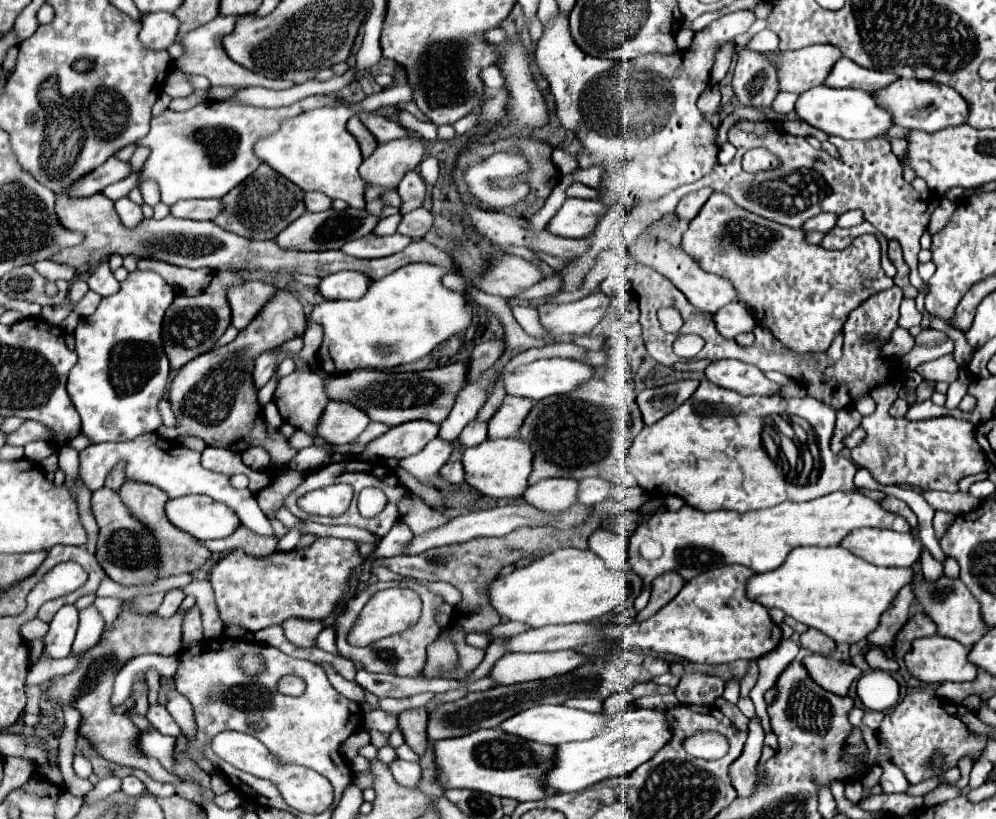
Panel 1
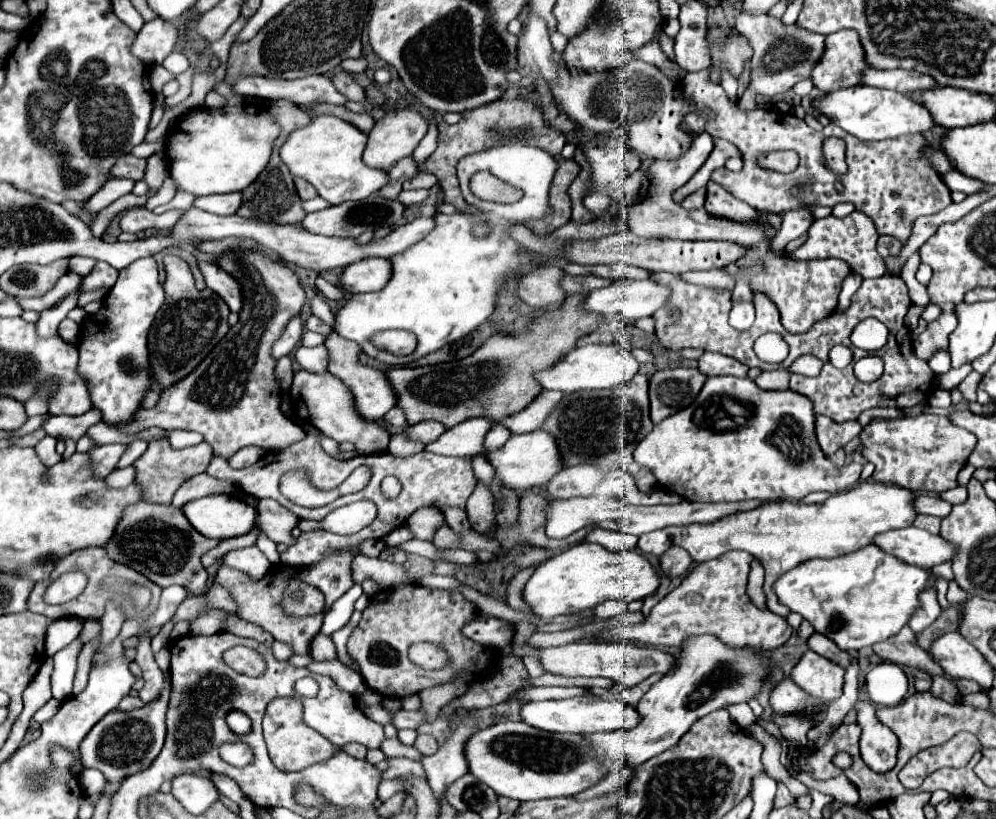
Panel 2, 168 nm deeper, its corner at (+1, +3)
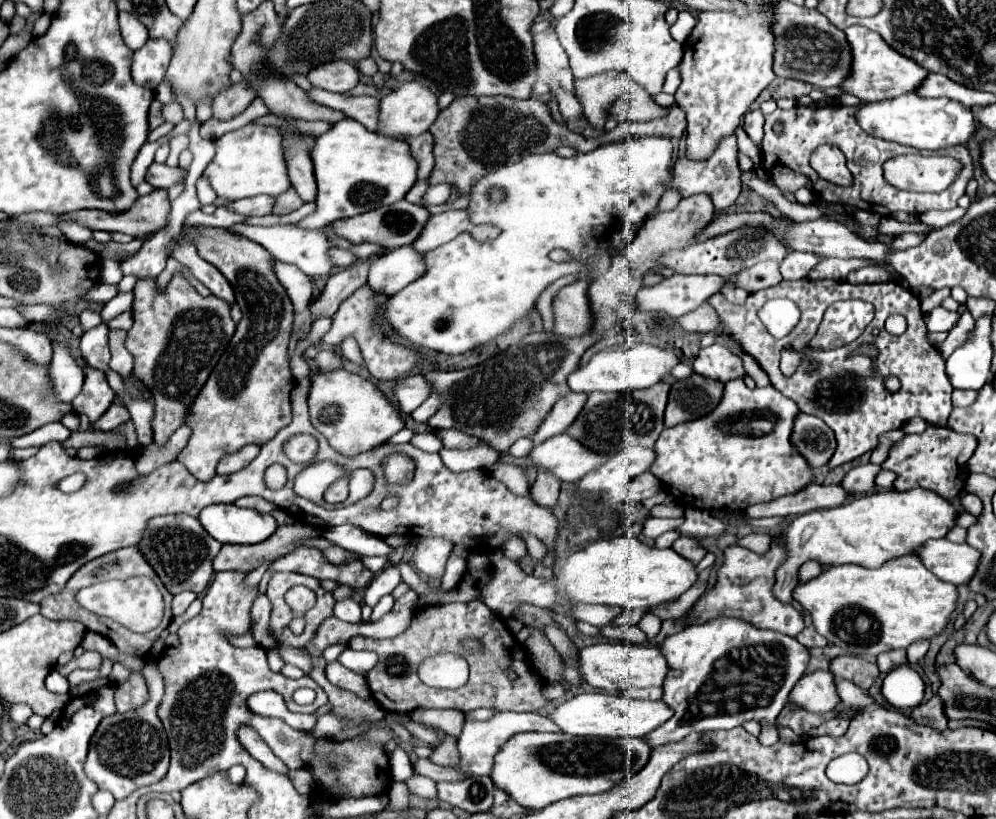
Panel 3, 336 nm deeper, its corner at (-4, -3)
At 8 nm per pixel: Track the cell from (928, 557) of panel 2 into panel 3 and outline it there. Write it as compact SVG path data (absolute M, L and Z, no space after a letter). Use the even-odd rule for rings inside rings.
M930 540L922 552L922 562L940 580L952 584L968 584L978 570L980 552L968 544L954 544L950 540Z

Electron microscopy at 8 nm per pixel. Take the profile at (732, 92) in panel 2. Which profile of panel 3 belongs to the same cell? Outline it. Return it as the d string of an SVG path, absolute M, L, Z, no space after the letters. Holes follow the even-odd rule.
M740 125L736 129L735 133L737 137L737 145L739 150L753 160L755 168L761 167L761 152L758 149L756 149L755 144L752 142L752 140L750 140L750 138Z

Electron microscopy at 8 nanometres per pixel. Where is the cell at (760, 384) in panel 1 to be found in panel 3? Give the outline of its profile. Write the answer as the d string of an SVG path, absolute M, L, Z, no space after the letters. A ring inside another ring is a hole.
M716 342L698 352L694 360L694 372L712 380L728 382L734 378L742 378L744 366L736 354L732 354L724 344Z

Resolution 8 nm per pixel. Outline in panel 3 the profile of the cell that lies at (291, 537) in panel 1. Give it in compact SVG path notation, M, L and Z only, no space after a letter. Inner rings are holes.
M262 580L260 581L259 596L254 600L252 610L250 610L250 634L256 640L256 644L266 650L274 648L276 644L276 640L268 634L268 618L270 618L272 605L266 596L267 585L268 582L264 584Z

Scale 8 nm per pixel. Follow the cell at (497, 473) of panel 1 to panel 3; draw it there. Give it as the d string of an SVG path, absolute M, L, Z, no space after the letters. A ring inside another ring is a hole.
M558 434L534 446L530 460L534 466L548 468L564 482L578 482L582 476L592 472L592 468L602 466L608 456L586 450L586 446L578 444L578 440L568 434Z

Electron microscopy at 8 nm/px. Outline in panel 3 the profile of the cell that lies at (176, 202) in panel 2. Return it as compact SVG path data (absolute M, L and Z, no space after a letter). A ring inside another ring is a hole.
M204 174L200 176L200 182L196 184L196 188L198 188L198 198L200 198L202 206L212 204L216 200L216 192L212 190L212 186L210 186L210 182L208 182L208 178Z

